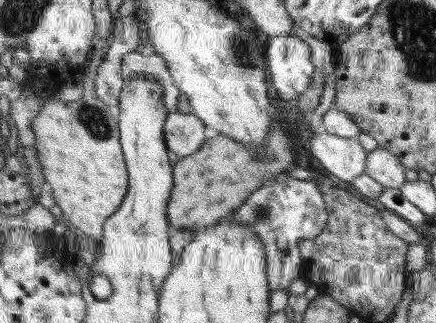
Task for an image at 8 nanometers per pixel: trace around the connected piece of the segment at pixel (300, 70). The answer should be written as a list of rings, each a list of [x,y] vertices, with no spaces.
[[[293,34],[287,37],[271,36],[268,42],[267,67],[269,67],[272,75],[273,87],[275,87],[281,99],[295,103],[303,92],[307,92],[315,70],[310,60],[311,50],[309,44]]]

